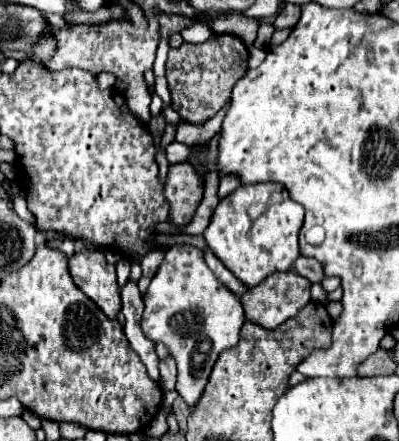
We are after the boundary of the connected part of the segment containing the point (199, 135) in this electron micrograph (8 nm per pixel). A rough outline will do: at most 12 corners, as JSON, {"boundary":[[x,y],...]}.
{"boundary":[[225,108],[201,126],[179,124],[177,142],[205,144],[219,132]]}

